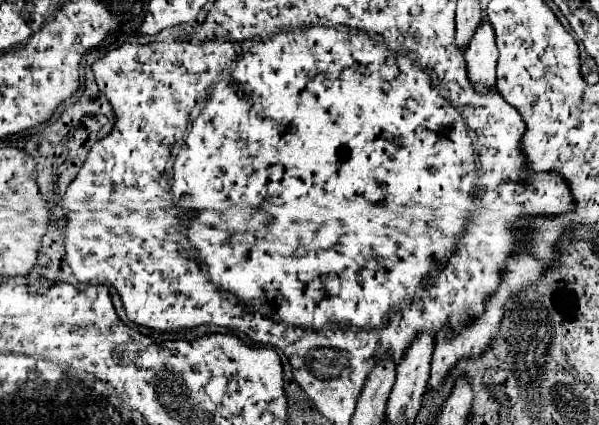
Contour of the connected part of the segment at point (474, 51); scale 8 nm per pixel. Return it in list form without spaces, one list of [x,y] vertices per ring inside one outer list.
[[[483,19],[475,29],[467,51],[465,51],[467,71],[477,91],[485,91],[495,85],[495,67],[497,67],[497,47],[495,31],[489,19]]]

